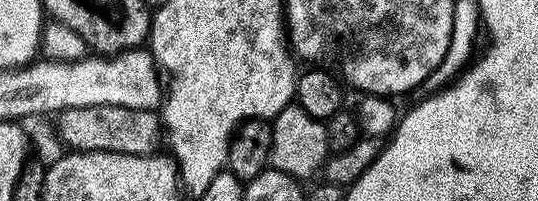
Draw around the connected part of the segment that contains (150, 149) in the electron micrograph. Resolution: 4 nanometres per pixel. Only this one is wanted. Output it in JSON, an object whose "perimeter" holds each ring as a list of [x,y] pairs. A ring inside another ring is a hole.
{"perimeter":[[[72,107],[69,111],[59,112],[58,139],[69,143],[69,148],[78,151],[109,151],[110,153],[126,153],[127,155],[151,155],[157,150],[156,142],[162,139],[162,119],[156,111],[139,111],[125,107]]]}

